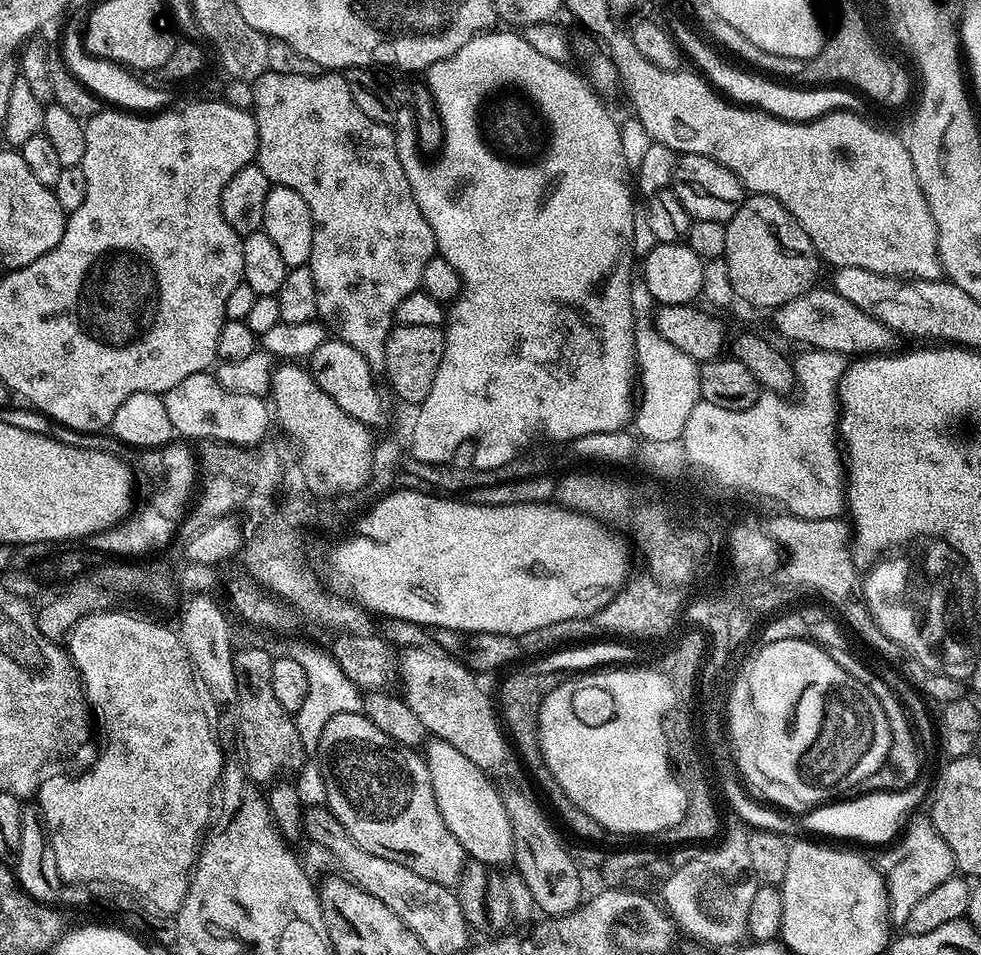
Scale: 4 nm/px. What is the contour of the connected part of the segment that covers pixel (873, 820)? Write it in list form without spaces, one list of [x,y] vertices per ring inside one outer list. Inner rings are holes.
[[[921,769],[920,775],[909,788],[899,791],[871,791],[866,795],[848,800],[846,802],[826,802],[822,805],[813,807],[804,815],[805,828],[816,834],[830,836],[832,838],[842,838],[844,840],[856,840],[866,844],[891,843],[901,831],[904,819],[914,805],[920,803],[923,798],[922,789],[929,791],[932,786],[932,774],[928,769]]]

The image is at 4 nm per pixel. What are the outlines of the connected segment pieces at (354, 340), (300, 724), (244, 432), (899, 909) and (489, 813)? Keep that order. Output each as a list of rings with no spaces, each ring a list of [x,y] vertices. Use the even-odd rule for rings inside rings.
[[[271,70],[264,72],[252,84],[252,104],[254,105],[254,115],[256,117],[257,137],[260,140],[258,163],[261,170],[268,175],[269,181],[273,185],[289,188],[297,192],[306,202],[308,212],[312,216],[314,231],[312,233],[312,259],[310,267],[318,293],[316,311],[319,319],[339,339],[345,340],[346,343],[349,343],[350,346],[360,351],[367,358],[374,358],[374,356],[377,356],[377,358],[383,357],[384,347],[388,341],[388,333],[394,327],[394,317],[398,302],[402,302],[402,298],[406,298],[411,292],[417,291],[420,288],[422,270],[426,270],[426,262],[430,262],[430,258],[437,255],[438,252],[434,230],[430,226],[428,219],[422,214],[422,210],[412,193],[410,182],[402,170],[402,162],[396,153],[395,131],[388,124],[379,124],[370,118],[366,118],[366,114],[362,110],[358,110],[358,106],[350,94],[348,84],[344,81],[343,75],[337,74],[332,70],[315,76],[278,74]]]
[[[304,644],[299,650],[290,648],[288,654],[306,673],[308,686],[306,699],[293,715],[293,720],[300,741],[312,748],[319,745],[327,722],[330,722],[336,714],[363,712],[365,697],[360,694],[359,685],[348,679],[345,672],[341,670],[340,662],[337,659],[334,660],[326,651]]]
[[[210,374],[191,376],[163,397],[170,422],[181,436],[197,436],[200,442],[227,442],[256,446],[269,435],[269,405],[259,396],[230,394]]]
[[[927,815],[917,820],[909,819],[902,835],[887,849],[888,853],[878,861],[878,869],[884,878],[884,887],[888,893],[888,915],[893,925],[907,925],[910,910],[920,899],[926,898],[934,886],[942,886],[957,871],[954,854],[950,846],[938,834]]]
[[[433,741],[427,745],[426,757],[433,792],[436,795],[436,808],[444,820],[444,825],[453,832],[455,840],[468,836],[468,832],[496,832],[496,836],[509,836],[506,810],[501,793],[488,785],[489,777],[480,770],[474,761],[464,757],[452,745],[442,741]],[[480,820],[480,824],[476,824]]]

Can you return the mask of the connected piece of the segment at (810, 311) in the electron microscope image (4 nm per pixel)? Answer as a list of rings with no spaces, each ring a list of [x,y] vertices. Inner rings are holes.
[[[813,287],[804,295],[773,309],[772,322],[777,332],[786,339],[809,349],[838,351],[847,358],[860,358],[865,354],[884,354],[894,339],[892,329],[883,322],[858,310],[852,302],[846,302],[832,288]]]

